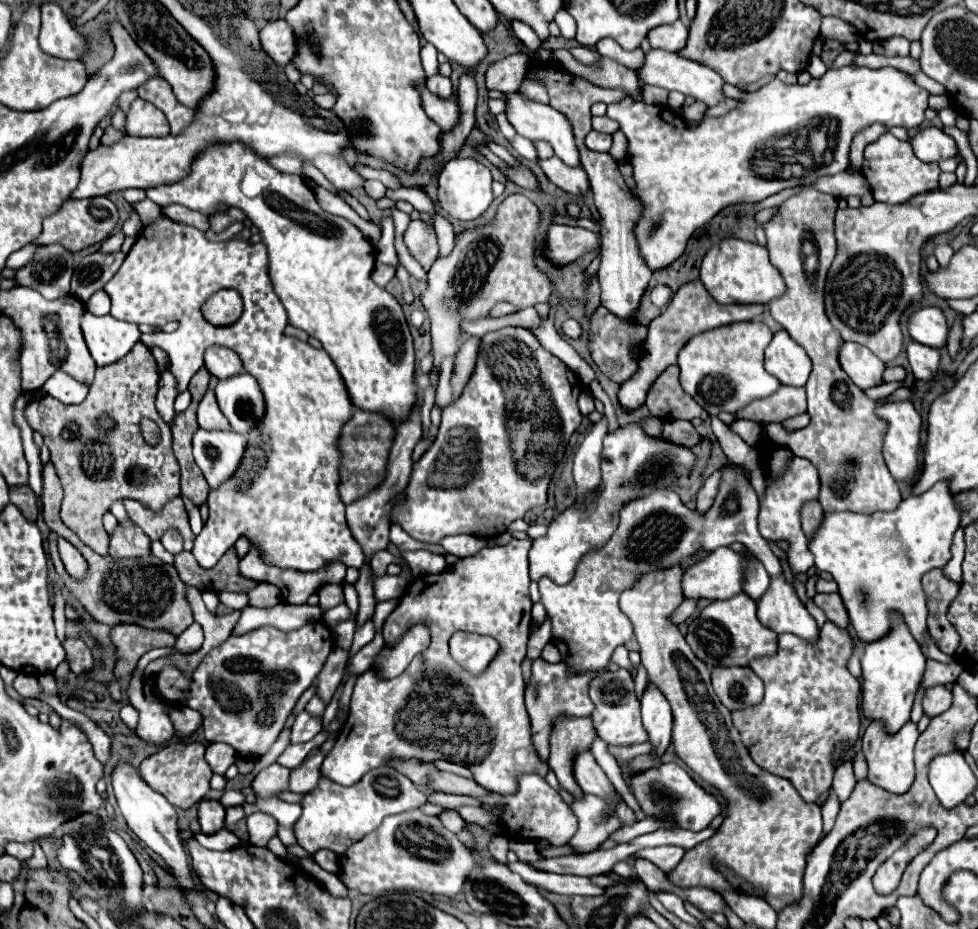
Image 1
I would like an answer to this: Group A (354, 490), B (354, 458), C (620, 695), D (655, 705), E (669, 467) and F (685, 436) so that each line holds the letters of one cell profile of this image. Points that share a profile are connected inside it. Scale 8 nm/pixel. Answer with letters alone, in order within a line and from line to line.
A B
C
D
E
F

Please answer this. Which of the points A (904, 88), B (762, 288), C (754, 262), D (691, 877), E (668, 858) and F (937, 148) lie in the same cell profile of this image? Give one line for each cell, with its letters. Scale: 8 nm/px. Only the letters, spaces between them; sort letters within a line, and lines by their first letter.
A
B C
D
E
F

